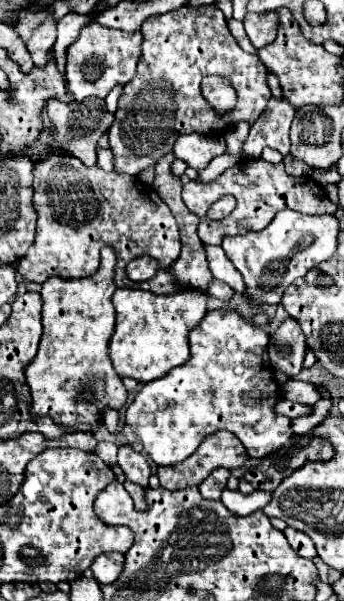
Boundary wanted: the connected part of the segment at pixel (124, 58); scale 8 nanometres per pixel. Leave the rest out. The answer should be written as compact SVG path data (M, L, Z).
M99 23L83 25L77 41L71 43L67 49L67 65L65 65L67 87L73 93L75 101L83 101L85 97L91 95L105 99L115 85L129 83L137 73L141 43L143 43L141 31L127 33L127 31L103 27Z

